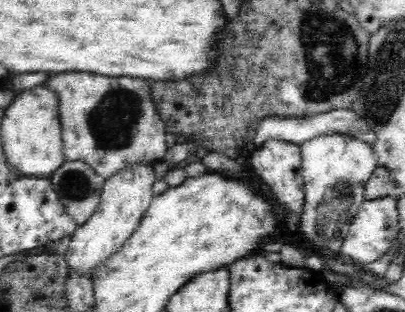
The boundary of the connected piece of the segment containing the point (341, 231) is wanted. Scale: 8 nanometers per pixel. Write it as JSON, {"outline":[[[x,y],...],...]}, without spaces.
{"outline":[[[328,131],[298,144],[305,191],[305,206],[296,228],[314,253],[340,253],[350,228],[351,218],[364,202],[365,184],[377,168],[373,147],[354,135]]]}

